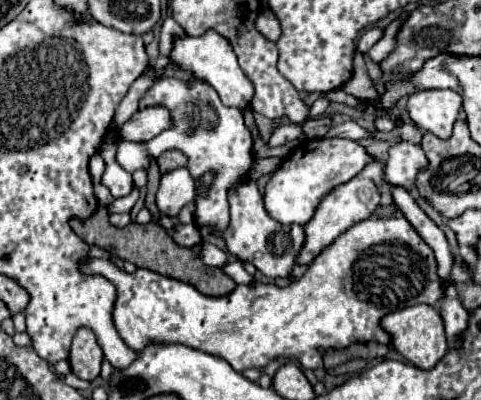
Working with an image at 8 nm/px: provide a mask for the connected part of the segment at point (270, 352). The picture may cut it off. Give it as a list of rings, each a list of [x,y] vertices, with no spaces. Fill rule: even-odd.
[[[401,214],[391,218],[367,218],[351,226],[333,244],[325,246],[317,258],[313,258],[307,272],[299,280],[283,288],[275,284],[253,282],[237,284],[227,296],[205,296],[187,282],[157,274],[147,268],[137,268],[133,274],[129,274],[119,270],[111,260],[87,260],[81,270],[87,274],[101,274],[115,284],[115,328],[123,342],[135,352],[145,350],[149,344],[185,344],[189,348],[225,358],[237,372],[247,368],[265,368],[271,360],[281,356],[299,362],[307,370],[323,368],[323,350],[343,350],[355,342],[369,340],[389,344],[389,334],[379,326],[379,320],[385,314],[415,304],[435,306],[441,298],[441,280],[437,278],[433,250]]]

